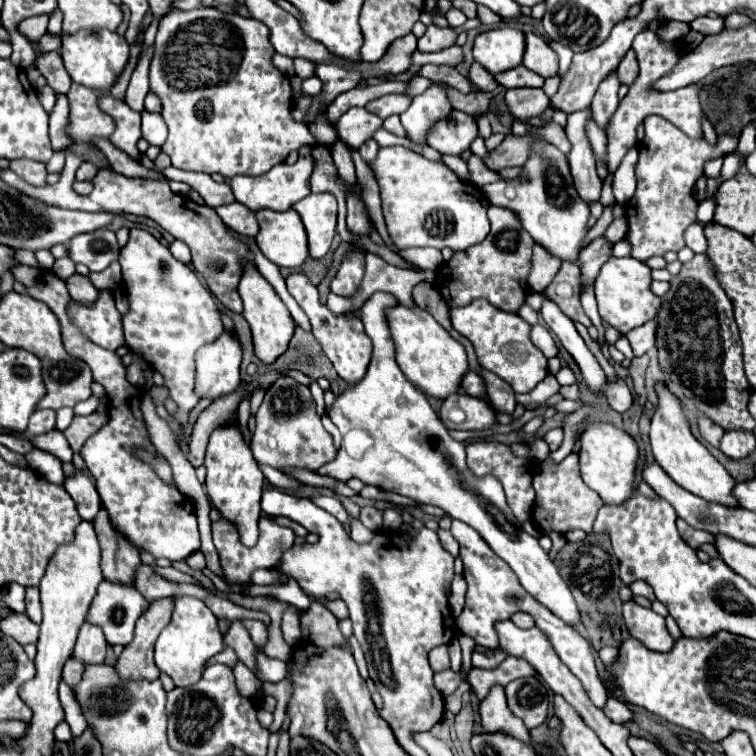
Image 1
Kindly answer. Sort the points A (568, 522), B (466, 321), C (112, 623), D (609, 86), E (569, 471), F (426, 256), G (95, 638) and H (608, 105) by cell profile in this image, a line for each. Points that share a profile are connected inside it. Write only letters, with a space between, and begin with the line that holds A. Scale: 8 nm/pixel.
A E
B
C
D H
F
G

